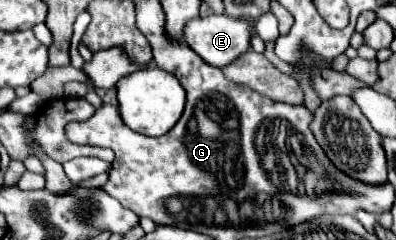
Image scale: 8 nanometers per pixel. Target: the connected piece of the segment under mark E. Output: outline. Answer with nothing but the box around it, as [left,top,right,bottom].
[183,16,251,68]

